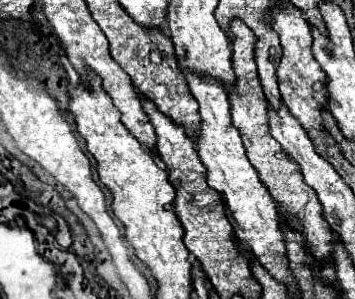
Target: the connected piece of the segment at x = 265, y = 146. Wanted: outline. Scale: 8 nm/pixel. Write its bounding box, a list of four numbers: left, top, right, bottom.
[228,19,336,283]

